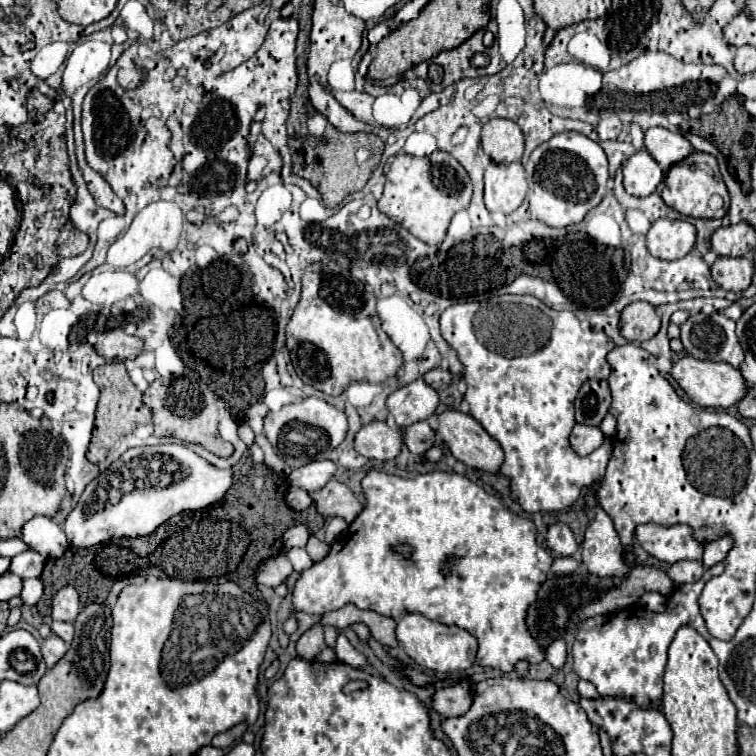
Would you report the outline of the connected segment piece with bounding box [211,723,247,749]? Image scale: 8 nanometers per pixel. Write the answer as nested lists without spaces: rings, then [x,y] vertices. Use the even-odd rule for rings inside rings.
[[[239,723],[239,725],[231,727],[229,731],[215,735],[215,737],[213,737],[213,741],[211,741],[211,745],[213,745],[213,747],[221,747],[221,749],[227,749],[227,747],[231,747],[233,743],[237,743],[245,731],[247,731],[247,727]]]

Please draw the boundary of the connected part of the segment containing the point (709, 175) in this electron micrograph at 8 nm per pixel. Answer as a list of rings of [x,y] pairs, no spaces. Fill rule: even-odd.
[[[693,151],[687,159],[683,159],[681,163],[673,165],[665,177],[665,185],[663,185],[663,191],[661,191],[661,197],[663,201],[677,209],[679,213],[683,215],[689,215],[689,217],[709,217],[709,219],[721,219],[725,213],[727,213],[727,207],[729,207],[729,195],[727,195],[727,187],[721,179],[721,173],[719,173],[719,167],[717,167],[717,161],[715,157],[711,155],[705,155],[705,153],[697,153]],[[713,195],[719,195],[723,199],[723,207],[721,209],[711,209],[709,207],[709,199]]]

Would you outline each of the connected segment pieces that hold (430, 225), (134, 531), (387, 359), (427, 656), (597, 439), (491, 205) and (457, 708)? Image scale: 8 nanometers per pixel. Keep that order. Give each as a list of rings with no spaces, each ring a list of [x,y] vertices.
[[[439,151],[439,163],[431,163],[429,157],[395,155],[385,177],[387,183],[379,199],[379,211],[427,245],[443,243],[451,217],[459,209],[465,209],[473,195],[471,179],[463,165],[457,159],[451,161],[451,155],[443,151]]]
[[[157,445],[157,447],[129,449],[115,463],[111,463],[107,471],[103,471],[97,479],[93,479],[85,487],[79,505],[69,513],[65,521],[67,539],[75,547],[93,547],[113,537],[147,537],[177,513],[205,509],[221,501],[233,483],[231,477],[233,477],[231,469],[217,469],[209,465],[187,445]]]
[[[323,263],[307,267],[301,301],[287,323],[291,363],[305,383],[335,397],[355,381],[383,383],[397,375],[403,355],[381,329],[375,301],[375,295],[365,289],[365,283],[349,279],[339,269],[325,267]]]
[[[407,613],[397,621],[397,639],[405,647],[407,655],[423,669],[431,669],[435,673],[453,673],[473,665],[473,635],[461,627],[449,627],[419,613]]]
[[[575,425],[569,437],[569,445],[577,455],[589,455],[603,443],[603,433],[599,427],[587,427],[587,425]]]
[[[491,163],[485,171],[485,205],[489,211],[511,213],[527,195],[521,163]]]
[[[453,683],[453,685],[445,685],[439,687],[433,695],[433,709],[443,715],[443,717],[455,717],[455,715],[463,715],[463,711],[467,711],[467,707],[471,707],[471,695],[469,689]]]

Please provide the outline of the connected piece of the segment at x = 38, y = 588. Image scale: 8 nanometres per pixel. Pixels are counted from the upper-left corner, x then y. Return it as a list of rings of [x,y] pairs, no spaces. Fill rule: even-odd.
[[[27,579],[23,581],[23,591],[21,591],[21,599],[25,601],[25,605],[37,605],[37,601],[43,595],[43,581],[41,579]]]

